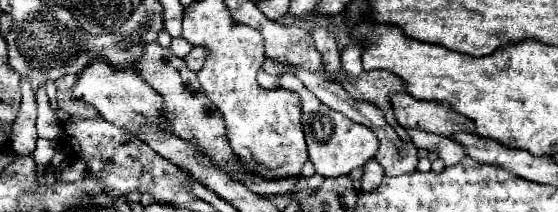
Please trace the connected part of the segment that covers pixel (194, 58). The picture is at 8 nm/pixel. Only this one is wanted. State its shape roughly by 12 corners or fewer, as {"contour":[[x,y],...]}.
{"contour":[[194,47],[188,55],[188,67],[200,71],[206,61],[206,49]]}

